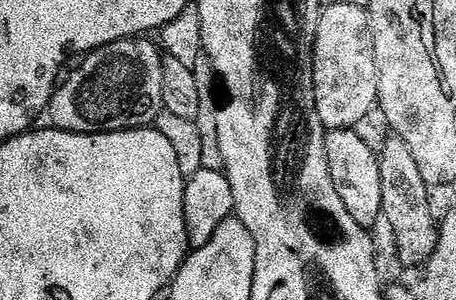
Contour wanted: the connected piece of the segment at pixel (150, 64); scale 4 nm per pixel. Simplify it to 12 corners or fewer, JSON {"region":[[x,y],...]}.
{"region":[[143,36],[86,55],[51,95],[74,134],[150,127],[164,55]]}

